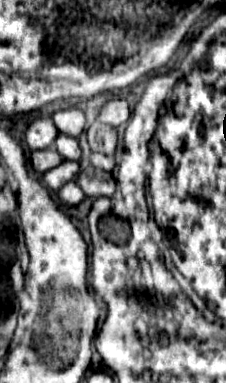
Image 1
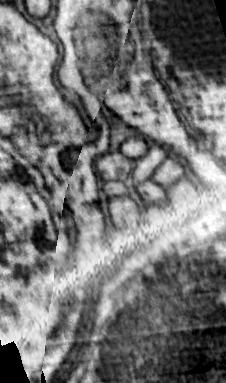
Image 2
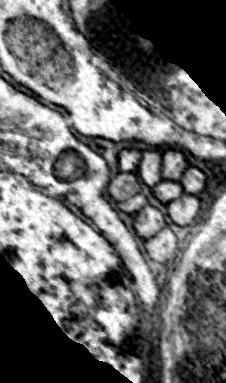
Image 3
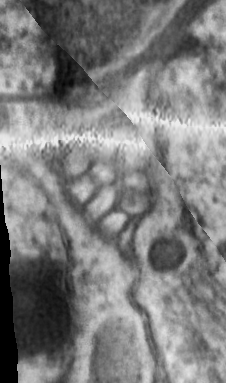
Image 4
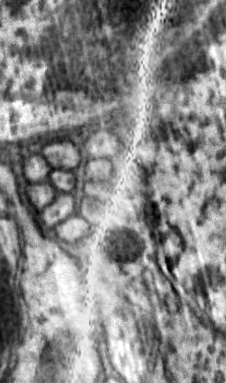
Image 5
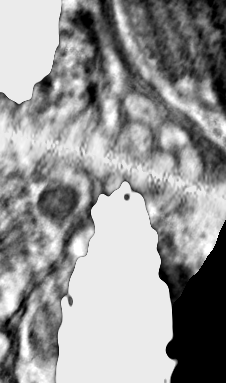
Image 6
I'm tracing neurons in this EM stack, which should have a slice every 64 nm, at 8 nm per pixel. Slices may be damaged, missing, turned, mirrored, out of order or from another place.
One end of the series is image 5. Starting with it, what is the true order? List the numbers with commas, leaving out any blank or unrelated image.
5, 4, 3, 6, 1, 2

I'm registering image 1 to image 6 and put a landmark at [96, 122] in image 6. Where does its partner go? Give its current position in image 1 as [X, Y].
[140, 147]

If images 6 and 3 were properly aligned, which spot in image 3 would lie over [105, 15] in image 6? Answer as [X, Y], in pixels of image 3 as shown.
[152, 349]

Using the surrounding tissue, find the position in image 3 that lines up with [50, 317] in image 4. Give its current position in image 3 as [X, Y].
[119, 41]

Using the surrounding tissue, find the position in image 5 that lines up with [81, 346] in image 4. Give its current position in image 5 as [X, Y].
[29, 348]

